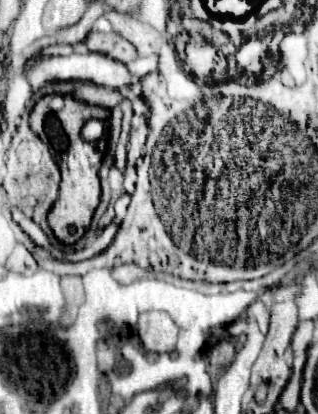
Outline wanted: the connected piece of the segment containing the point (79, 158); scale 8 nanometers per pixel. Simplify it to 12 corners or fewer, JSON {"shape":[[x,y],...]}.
{"shape":[[43,96],[31,130],[61,170],[49,226],[75,244],[99,206],[101,150],[81,126],[109,110]]}

